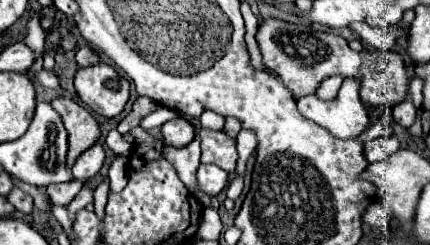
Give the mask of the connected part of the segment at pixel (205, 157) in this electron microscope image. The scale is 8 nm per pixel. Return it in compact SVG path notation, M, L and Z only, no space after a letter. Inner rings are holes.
M200 130L200 144L202 144L202 164L216 164L226 172L234 172L238 152L236 142L228 138L224 132L212 132L212 130Z

